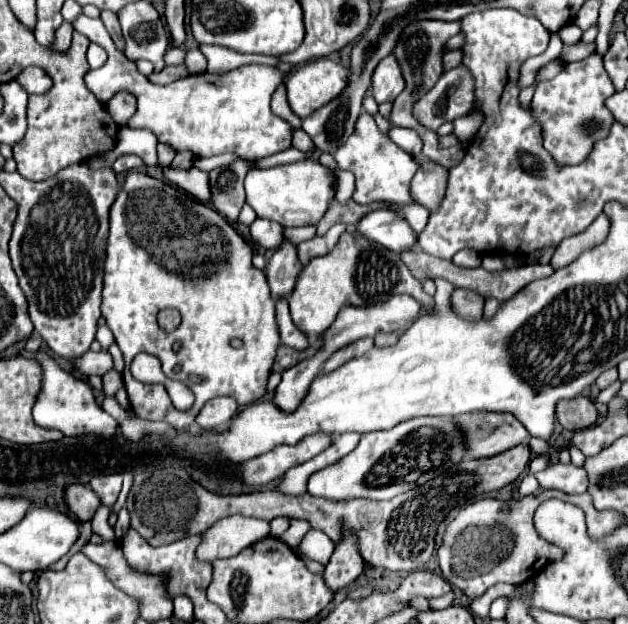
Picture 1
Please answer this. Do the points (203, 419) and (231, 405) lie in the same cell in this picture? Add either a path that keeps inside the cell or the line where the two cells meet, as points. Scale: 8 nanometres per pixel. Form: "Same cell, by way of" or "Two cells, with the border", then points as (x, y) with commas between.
Same cell, by way of (218, 415)

